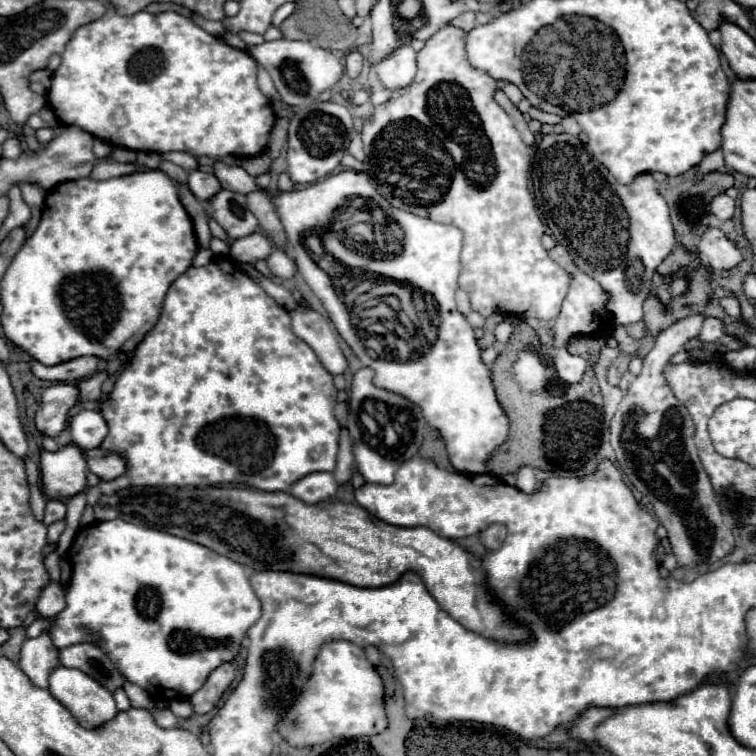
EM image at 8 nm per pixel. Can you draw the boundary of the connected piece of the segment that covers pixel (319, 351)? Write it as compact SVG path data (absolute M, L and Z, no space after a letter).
M298 305L294 311L290 311L290 317L292 317L294 335L298 335L304 343L308 343L312 347L312 351L318 355L320 363L332 375L344 373L346 359L332 333L330 323L314 309L302 307L302 305Z

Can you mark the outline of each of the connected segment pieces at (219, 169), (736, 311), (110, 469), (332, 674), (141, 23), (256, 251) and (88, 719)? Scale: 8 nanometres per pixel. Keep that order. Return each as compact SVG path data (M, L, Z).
M218 161L214 165L214 171L216 171L216 177L220 179L222 187L226 187L230 191L238 191L242 195L248 195L252 191L264 191L262 187L256 185L256 179L252 175L248 175L242 167L230 167L230 165L224 165Z
M726 297L720 301L720 305L726 309L726 313L730 313L734 319L740 317L740 301L736 297Z
M100 447L90 449L84 453L88 461L88 469L98 475L102 481L112 481L116 477L122 477L128 467L126 467L126 457L112 453L112 451L102 451Z
M350 641L324 643L312 663L312 673L298 699L280 717L276 731L290 747L314 747L332 737L378 735L386 729L382 679L366 659L364 649Z
M108 9L106 15L98 21L92 21L84 27L80 27L74 37L70 39L70 43L66 45L66 51L62 53L62 63L60 67L54 71L52 75L52 85L48 91L48 103L54 111L54 115L58 117L58 121L62 125L68 127L78 127L98 139L108 141L114 147L126 147L132 151L146 151L146 153L170 153L170 151L188 151L190 155L198 157L224 157L224 155L236 155L236 157L256 157L266 153L266 145L268 145L268 135L274 127L274 111L272 111L272 103L270 99L266 99L258 85L256 85L256 71L258 65L256 61L240 49L234 49L230 45L226 45L220 37L214 37L210 33L206 33L204 29L200 29L196 23L192 23L190 19L168 11L168 13L160 13L160 15L150 15L148 11L140 11L136 15L118 15L114 9Z
M252 233L248 237L236 239L230 247L230 255L240 263L256 263L260 259L266 259L274 251L270 239L262 233Z
M68 667L54 669L50 675L50 693L78 719L78 723L90 729L102 727L104 723L108 723L118 715L118 707L112 697L112 691L106 691L106 687L102 687L100 683L94 683L90 675L82 675L82 671L74 671Z

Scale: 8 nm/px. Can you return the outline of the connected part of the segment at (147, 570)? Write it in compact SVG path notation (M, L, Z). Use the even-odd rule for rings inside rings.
M122 519L96 521L78 531L66 559L72 567L72 577L66 609L58 613L50 629L54 645L60 649L74 645L76 627L90 627L102 635L104 651L118 671L130 683L146 689L154 701L188 699L206 683L214 667L238 655L246 631L260 617L260 601L240 563L164 531L138 527Z

